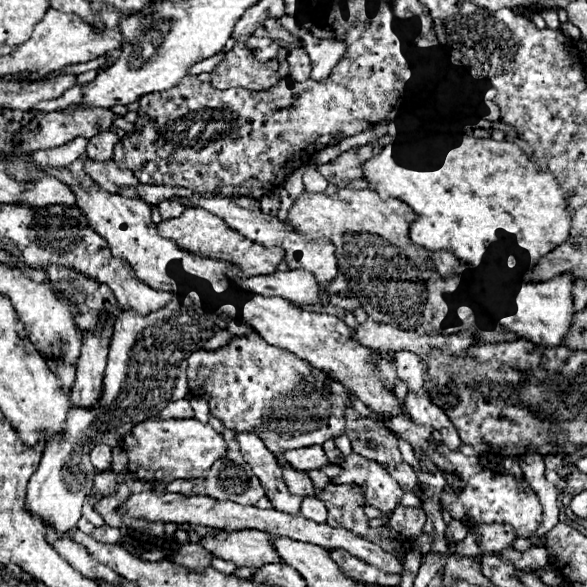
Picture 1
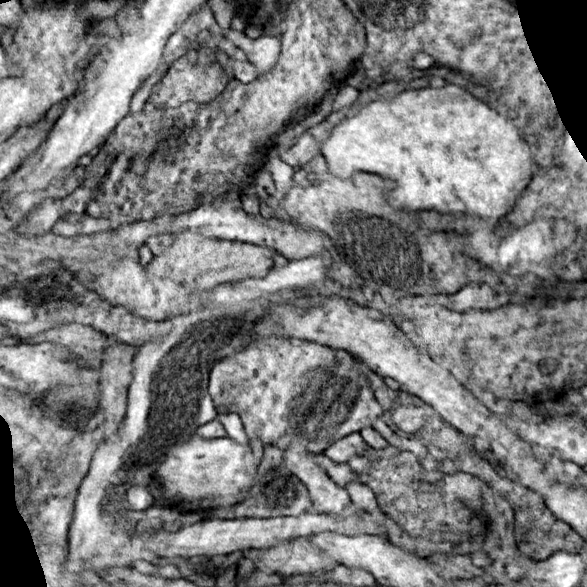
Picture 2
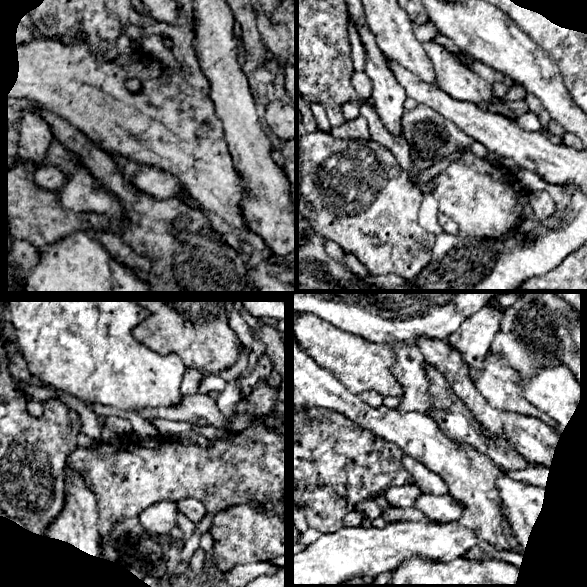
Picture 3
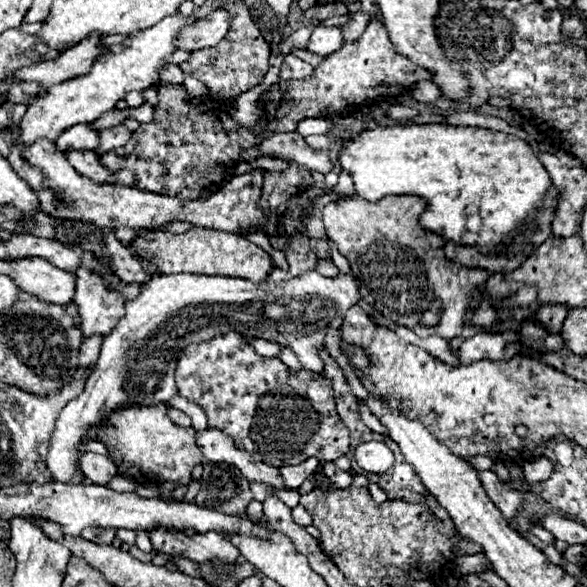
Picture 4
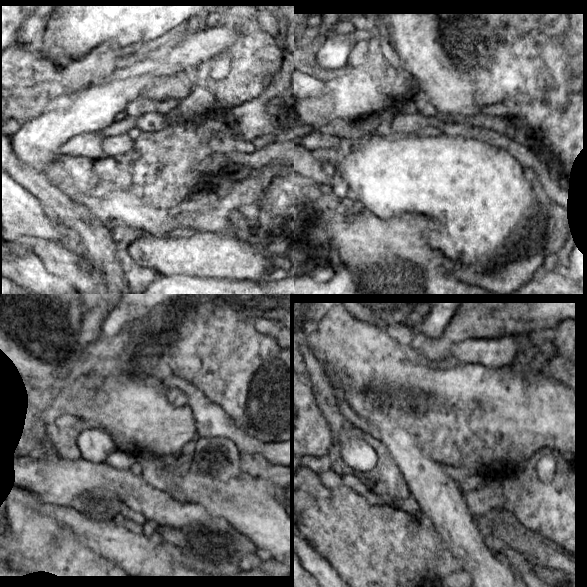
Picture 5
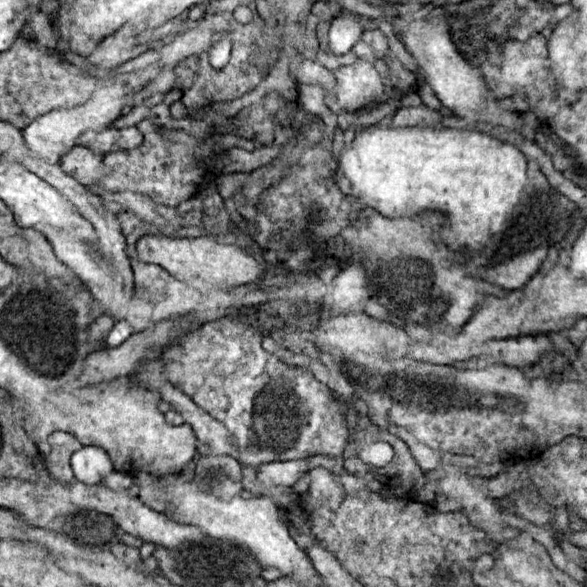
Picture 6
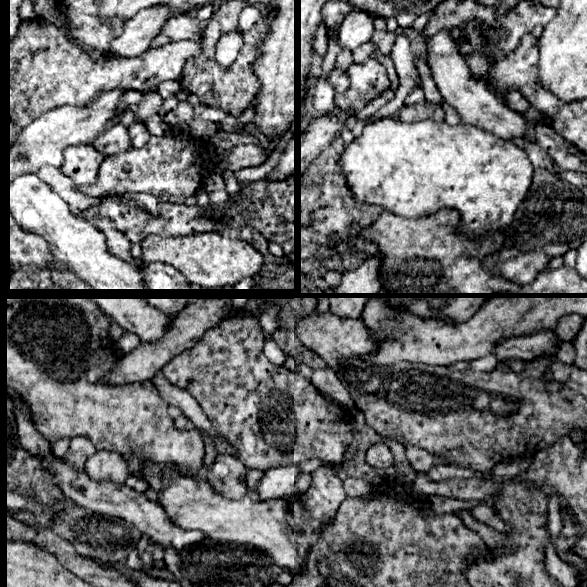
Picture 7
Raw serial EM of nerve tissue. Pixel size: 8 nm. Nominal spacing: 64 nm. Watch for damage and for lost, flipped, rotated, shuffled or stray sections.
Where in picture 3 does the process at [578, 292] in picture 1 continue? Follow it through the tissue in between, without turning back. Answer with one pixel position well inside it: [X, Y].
[50, 177]

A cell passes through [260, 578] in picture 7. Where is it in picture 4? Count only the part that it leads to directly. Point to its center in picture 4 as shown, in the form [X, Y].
[227, 576]

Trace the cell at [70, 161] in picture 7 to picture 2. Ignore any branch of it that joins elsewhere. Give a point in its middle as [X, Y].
[79, 224]

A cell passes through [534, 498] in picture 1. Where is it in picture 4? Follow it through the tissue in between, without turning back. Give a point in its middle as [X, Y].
[565, 529]

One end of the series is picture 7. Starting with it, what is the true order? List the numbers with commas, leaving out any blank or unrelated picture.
7, 6, 5, 4, 3, 2, 1

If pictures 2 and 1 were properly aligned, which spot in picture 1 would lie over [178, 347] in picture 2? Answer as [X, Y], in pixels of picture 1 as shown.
[165, 321]

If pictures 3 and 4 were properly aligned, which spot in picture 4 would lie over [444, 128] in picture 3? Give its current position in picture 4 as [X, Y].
[217, 502]

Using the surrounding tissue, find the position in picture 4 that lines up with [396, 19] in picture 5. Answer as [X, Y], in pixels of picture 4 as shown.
[394, 5]

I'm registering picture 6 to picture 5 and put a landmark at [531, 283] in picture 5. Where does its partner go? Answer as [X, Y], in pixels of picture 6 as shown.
[536, 276]

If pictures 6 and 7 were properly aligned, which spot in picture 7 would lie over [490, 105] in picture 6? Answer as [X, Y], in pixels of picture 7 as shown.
[489, 103]

